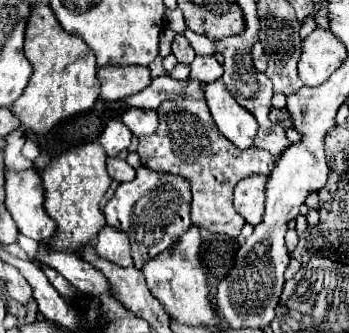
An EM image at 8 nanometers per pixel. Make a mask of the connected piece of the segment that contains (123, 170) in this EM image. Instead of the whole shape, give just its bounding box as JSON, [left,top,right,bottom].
[106,158,136,182]

